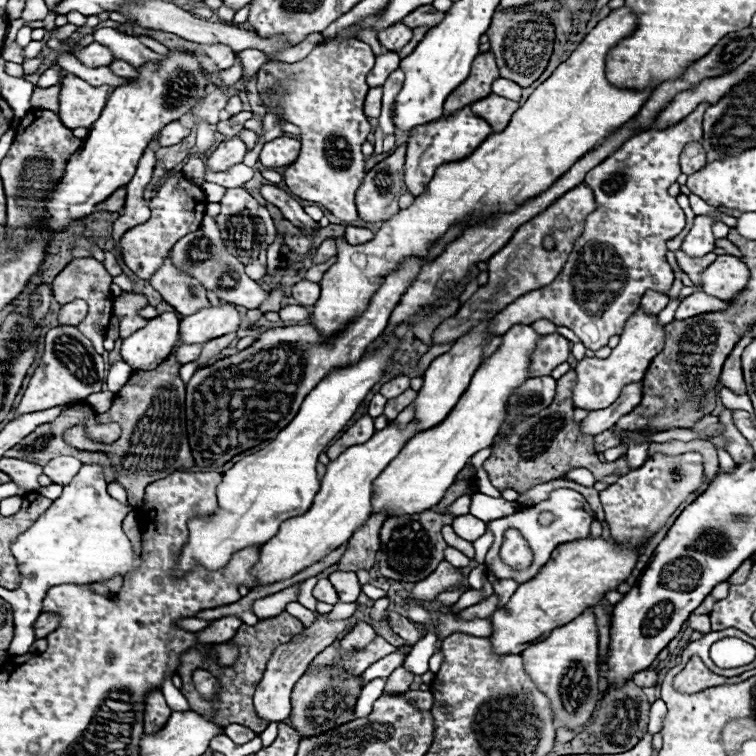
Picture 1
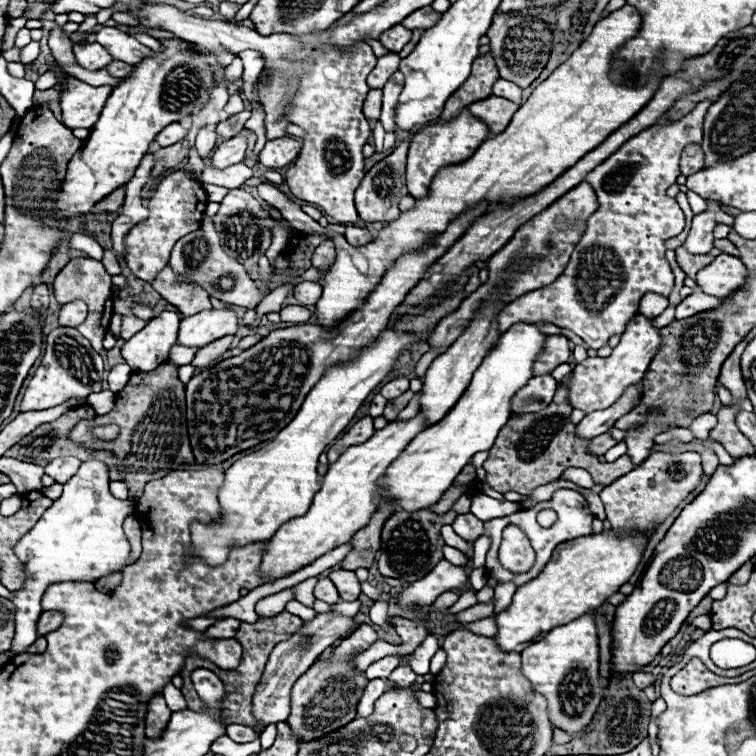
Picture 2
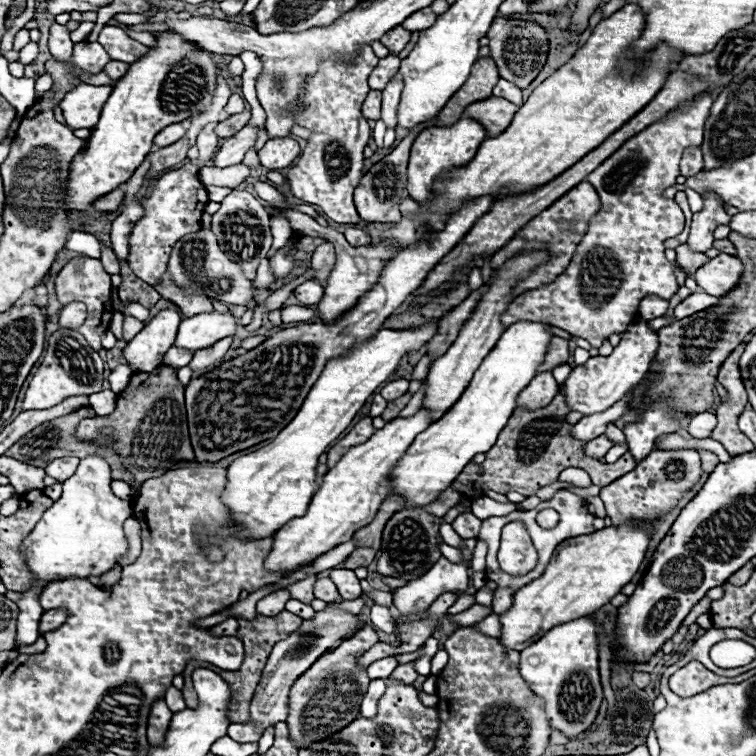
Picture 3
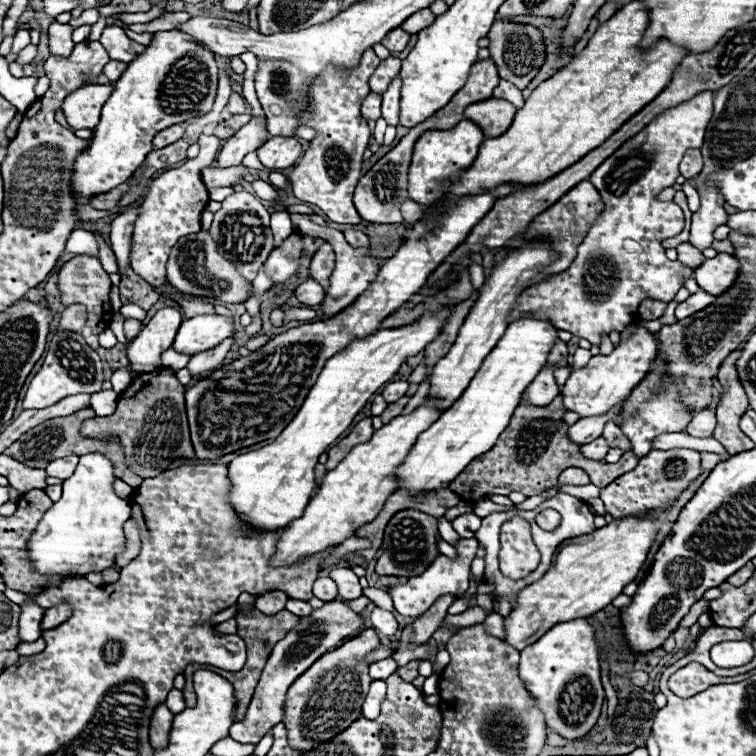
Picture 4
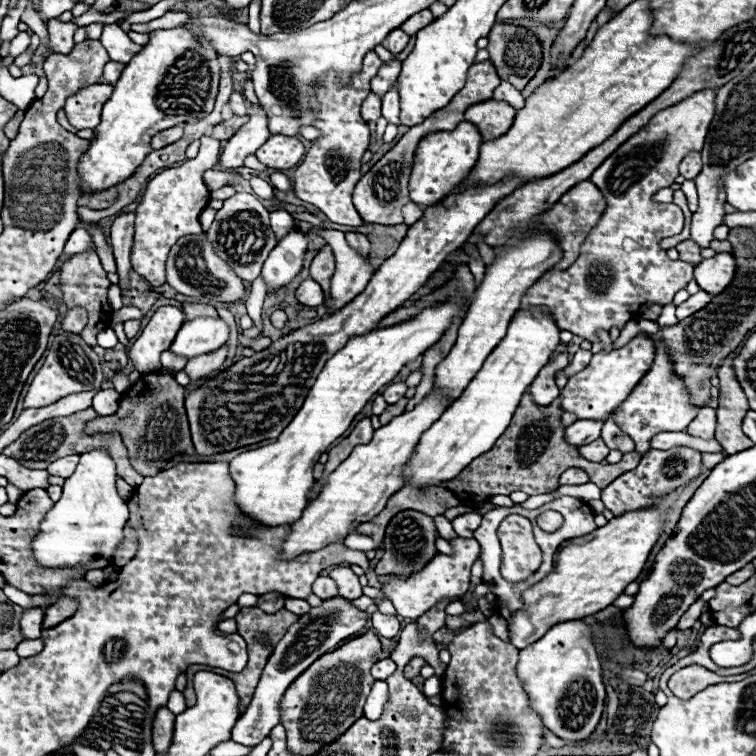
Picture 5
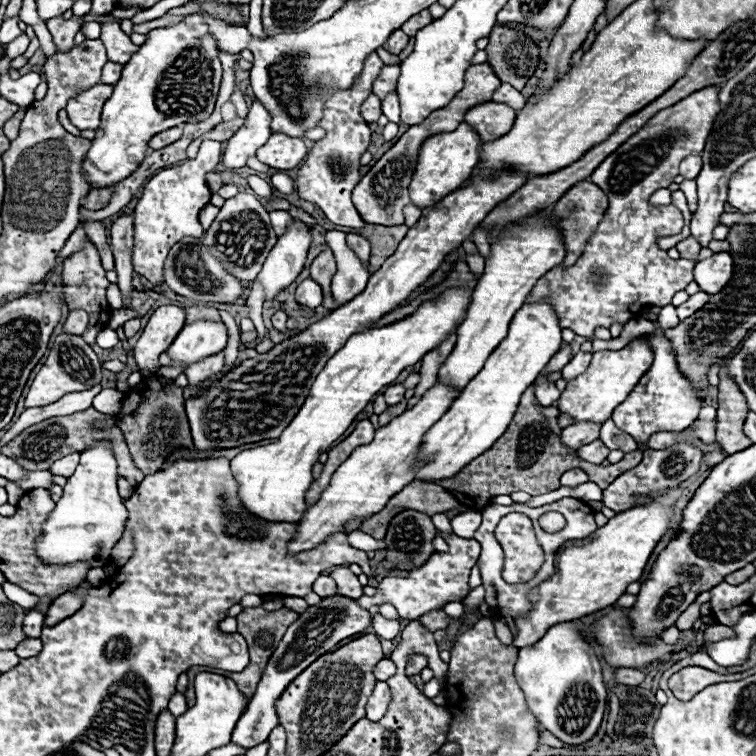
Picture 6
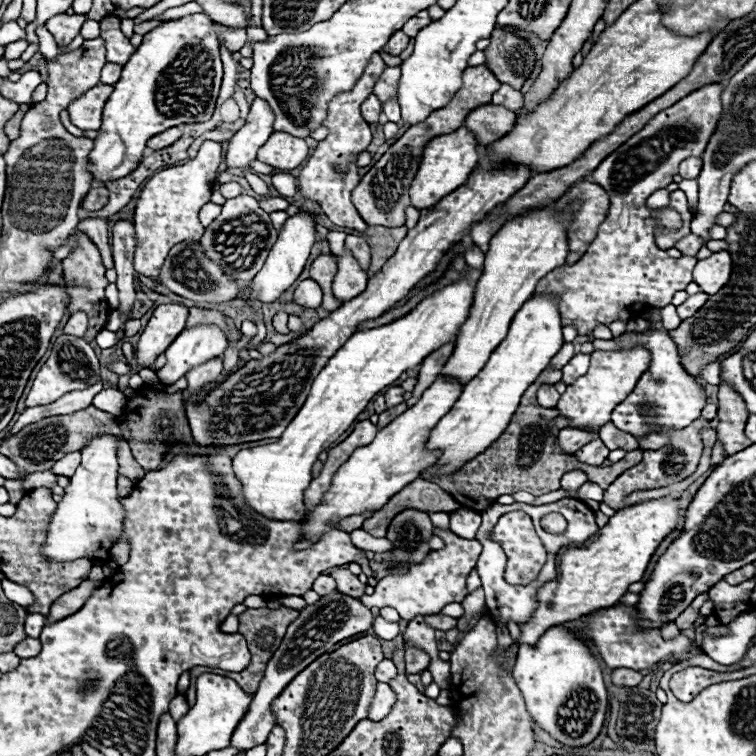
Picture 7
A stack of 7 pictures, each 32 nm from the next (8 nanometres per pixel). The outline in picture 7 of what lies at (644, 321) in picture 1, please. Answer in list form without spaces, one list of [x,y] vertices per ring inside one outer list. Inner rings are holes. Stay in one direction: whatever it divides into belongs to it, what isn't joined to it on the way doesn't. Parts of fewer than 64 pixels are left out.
[[[634,348],[632,352],[596,350],[590,356],[588,372],[580,380],[576,380],[576,384],[570,384],[566,388],[566,392],[560,396],[556,410],[560,412],[560,416],[568,420],[568,426],[600,432],[600,428],[610,422],[610,412],[632,392],[636,380],[642,376],[648,364],[650,364],[650,356],[646,348]]]

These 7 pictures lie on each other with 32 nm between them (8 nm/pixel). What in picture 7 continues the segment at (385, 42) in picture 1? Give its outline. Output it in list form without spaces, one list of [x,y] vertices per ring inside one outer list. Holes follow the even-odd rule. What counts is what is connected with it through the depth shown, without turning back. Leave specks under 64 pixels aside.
[[[400,30],[400,32],[394,32],[392,34],[392,38],[388,40],[388,44],[384,46],[384,52],[388,52],[388,54],[392,54],[392,56],[398,56],[406,46],[408,46],[408,36],[404,36],[404,32]]]

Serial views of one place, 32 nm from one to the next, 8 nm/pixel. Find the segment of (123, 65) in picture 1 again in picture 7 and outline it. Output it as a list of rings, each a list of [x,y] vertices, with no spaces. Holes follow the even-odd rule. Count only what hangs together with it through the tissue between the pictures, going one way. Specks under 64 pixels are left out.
[[[106,62],[106,66],[102,68],[102,78],[100,78],[100,82],[102,84],[116,84],[116,80],[120,80],[120,70],[122,70],[122,66],[118,66],[118,64],[108,64]]]

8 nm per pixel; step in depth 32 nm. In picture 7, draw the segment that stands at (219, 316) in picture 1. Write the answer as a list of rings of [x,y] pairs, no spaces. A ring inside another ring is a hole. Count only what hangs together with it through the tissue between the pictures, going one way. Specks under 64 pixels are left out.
[[[194,326],[178,334],[178,338],[168,346],[166,366],[160,368],[158,378],[164,384],[174,384],[188,370],[200,366],[216,356],[222,356],[228,348],[228,340],[218,326]]]

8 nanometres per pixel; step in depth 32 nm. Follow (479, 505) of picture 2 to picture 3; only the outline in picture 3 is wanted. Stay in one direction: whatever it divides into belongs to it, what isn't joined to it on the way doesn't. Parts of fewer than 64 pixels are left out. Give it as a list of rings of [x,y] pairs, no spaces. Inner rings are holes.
[[[482,496],[480,500],[474,500],[472,502],[472,514],[478,516],[480,520],[488,518],[488,516],[503,516],[512,512],[516,508],[516,504],[500,504],[500,502],[494,502],[492,498],[488,496]]]

